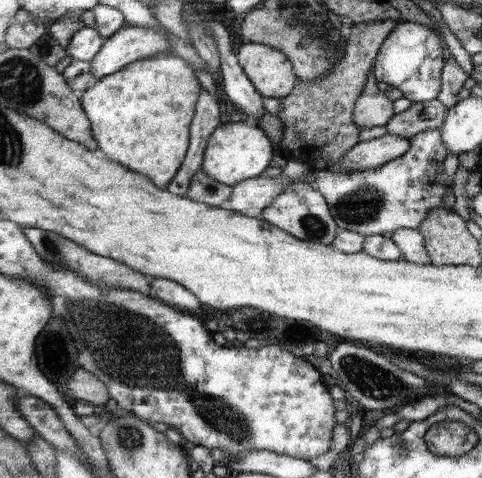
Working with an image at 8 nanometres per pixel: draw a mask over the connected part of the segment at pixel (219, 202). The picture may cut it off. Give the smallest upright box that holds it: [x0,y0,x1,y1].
[187,168,233,207]

